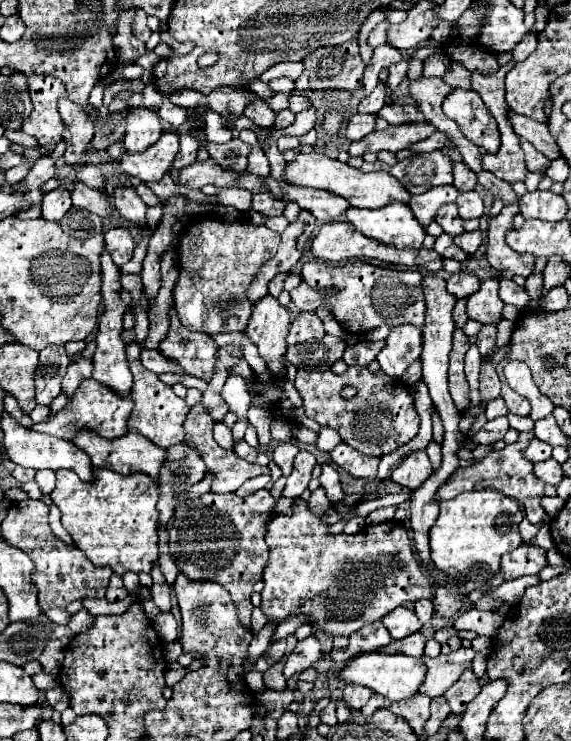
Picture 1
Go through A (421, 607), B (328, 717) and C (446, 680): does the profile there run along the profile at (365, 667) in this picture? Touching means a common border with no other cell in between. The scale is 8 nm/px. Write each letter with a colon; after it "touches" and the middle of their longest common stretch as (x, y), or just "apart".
A: apart
B: apart
C: touches (425, 673)

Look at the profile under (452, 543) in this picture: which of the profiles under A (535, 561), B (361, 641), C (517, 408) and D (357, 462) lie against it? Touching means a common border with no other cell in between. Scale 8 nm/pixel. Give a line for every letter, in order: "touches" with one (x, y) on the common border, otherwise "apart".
A: touches (508, 552)
B: apart
C: apart
D: apart

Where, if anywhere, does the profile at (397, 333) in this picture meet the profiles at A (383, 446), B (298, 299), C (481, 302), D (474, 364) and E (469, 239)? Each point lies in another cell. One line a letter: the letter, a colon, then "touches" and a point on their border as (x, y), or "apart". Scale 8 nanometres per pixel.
A: touches (389, 375)
B: apart
C: apart
D: apart
E: apart

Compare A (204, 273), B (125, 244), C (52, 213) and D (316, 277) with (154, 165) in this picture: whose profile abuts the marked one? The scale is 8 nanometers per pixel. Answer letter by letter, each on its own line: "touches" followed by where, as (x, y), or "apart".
A: apart
B: apart
C: apart
D: apart

